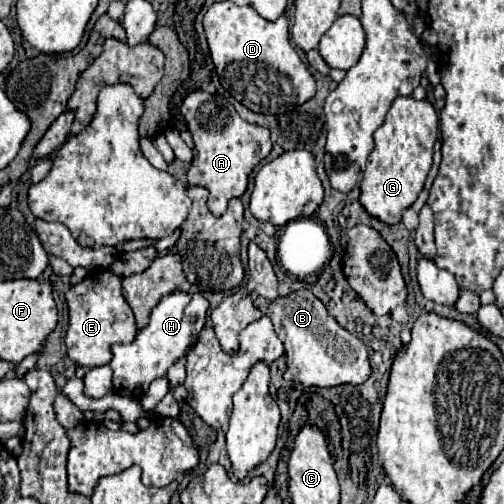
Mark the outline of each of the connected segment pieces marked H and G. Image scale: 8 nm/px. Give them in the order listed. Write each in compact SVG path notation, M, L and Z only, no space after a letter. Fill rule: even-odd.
M175 291L165 295L159 305L151 311L151 321L145 329L139 331L137 339L129 345L113 345L113 389L119 395L141 397L149 383L157 377L163 377L167 369L193 347L195 337L205 327L205 313L209 309L209 301L201 293L185 293Z
M411 95L407 97L397 97L383 121L383 125L373 133L373 141L375 141L375 149L369 155L367 161L367 169L361 181L361 205L367 209L369 215L395 225L401 221L401 213L411 207L411 203L417 199L417 195L423 191L427 173L431 169L431 159L433 159L433 145L437 141L439 135L439 117L433 109L433 105L427 99L413 99Z

